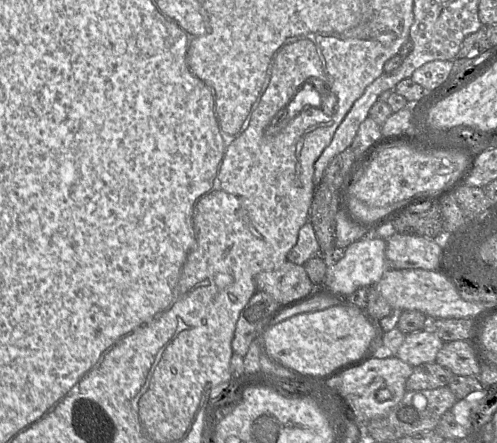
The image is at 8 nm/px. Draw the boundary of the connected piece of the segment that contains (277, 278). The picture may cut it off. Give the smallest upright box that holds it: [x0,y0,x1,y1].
[257,261,313,303]

